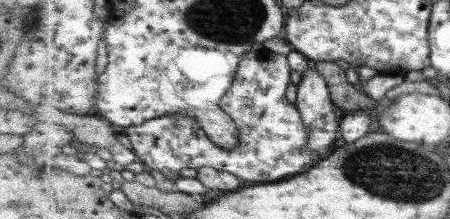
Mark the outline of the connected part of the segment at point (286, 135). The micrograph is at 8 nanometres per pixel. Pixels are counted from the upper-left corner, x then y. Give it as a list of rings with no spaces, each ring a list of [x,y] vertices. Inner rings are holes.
[[[265,49],[245,52],[237,78],[234,80],[229,93],[221,101],[221,106],[235,120],[239,132],[241,132],[241,143],[233,150],[221,148],[218,144],[213,143],[213,140],[201,126],[201,121],[193,118],[193,116],[187,116],[187,114],[171,114],[171,116],[149,120],[141,126],[123,129],[123,132],[127,142],[147,164],[147,168],[161,172],[172,182],[177,182],[177,178],[183,178],[181,170],[184,168],[195,168],[198,171],[206,166],[229,172],[242,180],[249,180],[249,182],[287,180],[287,178],[293,178],[297,174],[306,173],[309,171],[307,168],[313,166],[315,160],[323,156],[323,152],[316,154],[310,145],[311,133],[307,128],[307,123],[303,120],[300,108],[297,108],[296,104],[291,104],[287,98],[289,84],[291,84],[291,64],[289,64],[288,55]]]

